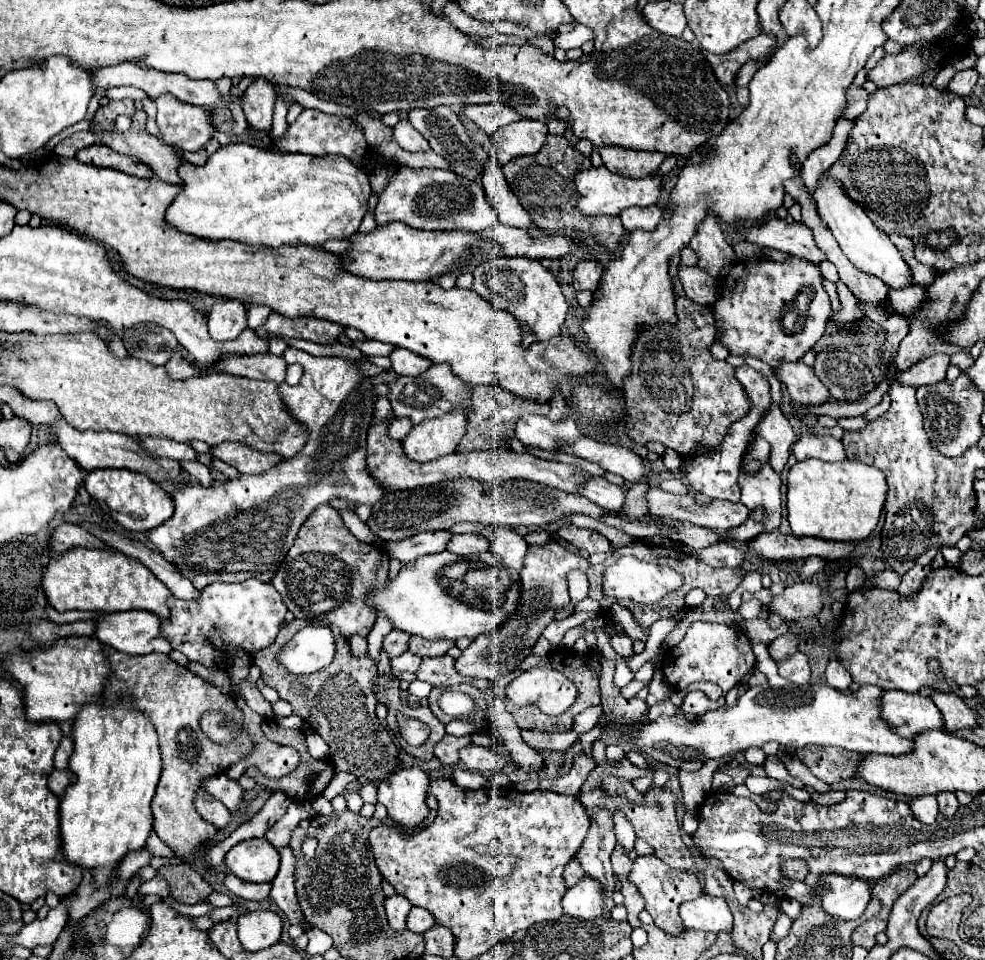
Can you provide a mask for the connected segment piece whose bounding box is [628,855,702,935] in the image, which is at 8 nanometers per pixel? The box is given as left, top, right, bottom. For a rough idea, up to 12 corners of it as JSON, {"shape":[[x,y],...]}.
{"shape":[[638,855],[628,881],[654,923],[684,931],[678,907],[702,895],[696,873]]}

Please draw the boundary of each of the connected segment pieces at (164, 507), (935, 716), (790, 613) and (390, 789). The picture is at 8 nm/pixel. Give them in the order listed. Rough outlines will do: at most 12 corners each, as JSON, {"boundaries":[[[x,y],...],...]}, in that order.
{"boundaries":[[[126,469],[90,471],[84,487],[128,531],[174,513],[172,497]],[[882,695],[882,717],[906,739],[944,729],[930,697]],[[794,583],[774,597],[770,611],[790,621],[816,617],[820,587]],[[400,769],[378,785],[378,803],[404,831],[428,815],[428,777]]]}

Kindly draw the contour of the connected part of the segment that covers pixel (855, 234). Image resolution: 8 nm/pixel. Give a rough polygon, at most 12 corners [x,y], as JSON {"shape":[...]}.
{"shape":[[826,177],[818,215],[856,269],[890,289],[914,283],[900,251]]}

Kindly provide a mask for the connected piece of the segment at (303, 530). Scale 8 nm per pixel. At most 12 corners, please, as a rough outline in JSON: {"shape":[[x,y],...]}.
{"shape":[[330,505],[272,585],[294,617],[366,637],[388,559]]}

